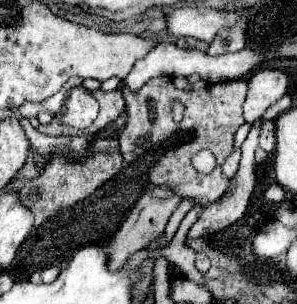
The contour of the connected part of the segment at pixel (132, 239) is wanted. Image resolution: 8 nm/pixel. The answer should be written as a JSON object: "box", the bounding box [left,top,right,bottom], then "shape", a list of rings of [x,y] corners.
{"box":[103,193,181,271],"shape":[[[151,193],[141,195],[141,199],[137,201],[137,205],[131,209],[131,213],[127,215],[127,219],[119,227],[119,231],[103,247],[103,253],[107,255],[107,261],[109,261],[109,269],[111,271],[119,271],[123,267],[123,263],[127,261],[129,255],[133,255],[139,249],[147,249],[163,233],[169,217],[171,217],[171,213],[175,211],[175,207],[179,203],[181,203],[179,195],[175,195],[171,199],[155,199],[155,197],[151,197]]]}

